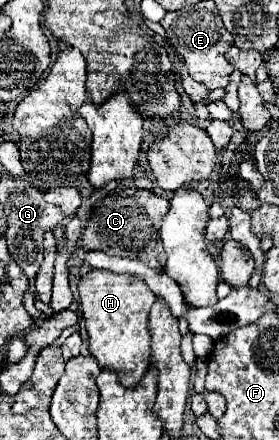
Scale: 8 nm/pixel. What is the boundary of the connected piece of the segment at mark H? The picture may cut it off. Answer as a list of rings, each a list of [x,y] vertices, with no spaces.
[[[91,270],[79,282],[81,316],[89,334],[89,352],[97,358],[103,370],[117,374],[119,384],[135,388],[149,370],[151,340],[149,340],[149,310],[155,302],[153,292],[135,276]]]

